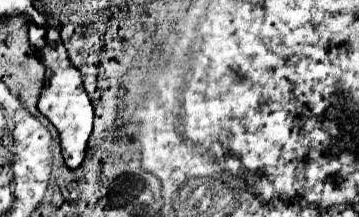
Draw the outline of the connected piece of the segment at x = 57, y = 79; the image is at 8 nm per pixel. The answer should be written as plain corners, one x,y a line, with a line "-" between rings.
35,23
29,25
29,39
31,45
37,53
37,57
41,59
41,63
45,65
45,87
41,91
37,109
55,125
55,129
59,131
61,137
61,149
63,149
63,157
69,169
77,169
83,159
85,159
85,147
87,147
87,139
91,135
93,129
93,107
91,101
83,89
83,81
79,71
71,65
69,57
67,57
67,49
61,43
59,31
57,29
41,29

